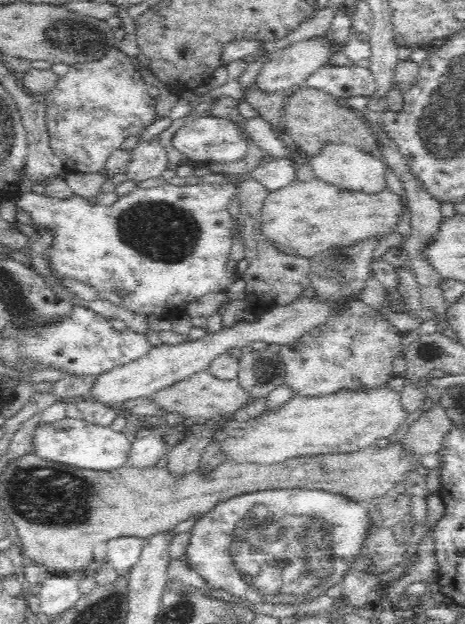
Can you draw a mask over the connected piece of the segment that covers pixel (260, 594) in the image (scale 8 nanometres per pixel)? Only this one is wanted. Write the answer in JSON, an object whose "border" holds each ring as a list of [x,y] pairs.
{"border":[[[268,490],[256,491],[256,493],[247,493],[246,495],[236,495],[230,497],[225,502],[220,502],[204,519],[195,523],[192,529],[190,543],[187,551],[190,563],[193,563],[193,569],[201,575],[208,583],[208,586],[216,589],[223,589],[231,592],[244,600],[253,602],[273,602],[300,604],[306,602],[311,597],[316,597],[320,591],[340,584],[341,578],[344,577],[346,567],[350,565],[352,557],[358,553],[362,547],[362,541],[366,537],[366,529],[369,527],[369,517],[366,516],[366,510],[363,504],[356,503],[348,498],[338,494],[328,493],[320,490]]]}

